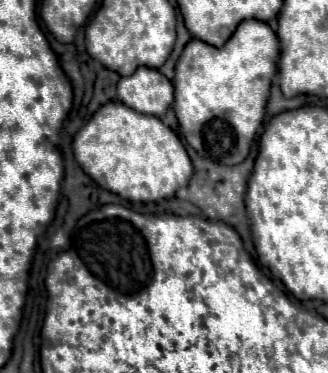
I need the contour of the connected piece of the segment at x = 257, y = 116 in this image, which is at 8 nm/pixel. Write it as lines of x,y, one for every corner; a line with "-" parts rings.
244,20
240,22
240,28
232,34
232,38
222,46
210,46
202,40
190,40
176,64
176,76
174,76
174,112
180,122
180,132
186,138
186,142
204,158
210,158
220,164
240,164
248,152
250,142
258,130
258,126
264,120
264,108
270,94
272,76
276,72
280,46
276,40
276,32
260,20

